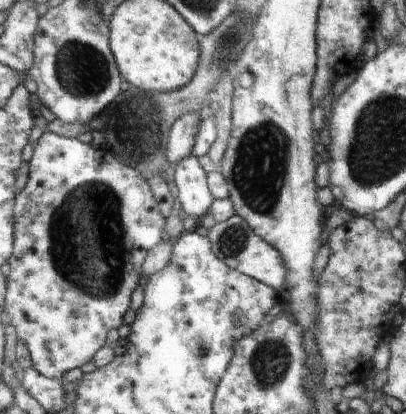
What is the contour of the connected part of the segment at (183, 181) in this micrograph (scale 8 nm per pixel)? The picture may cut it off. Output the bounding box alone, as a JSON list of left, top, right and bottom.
[175,154,215,223]

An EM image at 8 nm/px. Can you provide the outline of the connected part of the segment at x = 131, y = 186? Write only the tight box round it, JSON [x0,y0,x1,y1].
[4,130,167,380]

